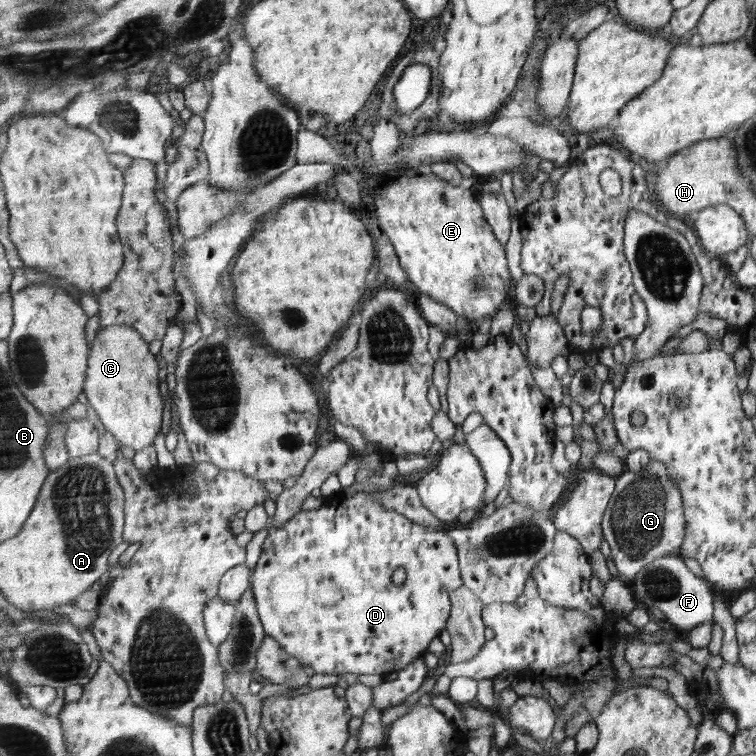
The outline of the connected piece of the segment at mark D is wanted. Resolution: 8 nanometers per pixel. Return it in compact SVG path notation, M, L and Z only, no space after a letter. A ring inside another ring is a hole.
M360 491L354 495L344 497L339 492L328 498L328 502L321 508L312 511L299 511L285 526L272 528L261 546L261 554L254 567L252 589L261 617L266 636L271 636L281 643L281 648L297 658L303 665L308 665L315 674L379 674L387 676L393 672L401 672L420 659L429 644L438 638L452 615L452 599L450 594L464 585L460 569L460 556L453 539L447 531L437 528L429 528L413 522L404 514L383 506L371 493ZM398 568L405 570L404 584L397 585L393 575Z

